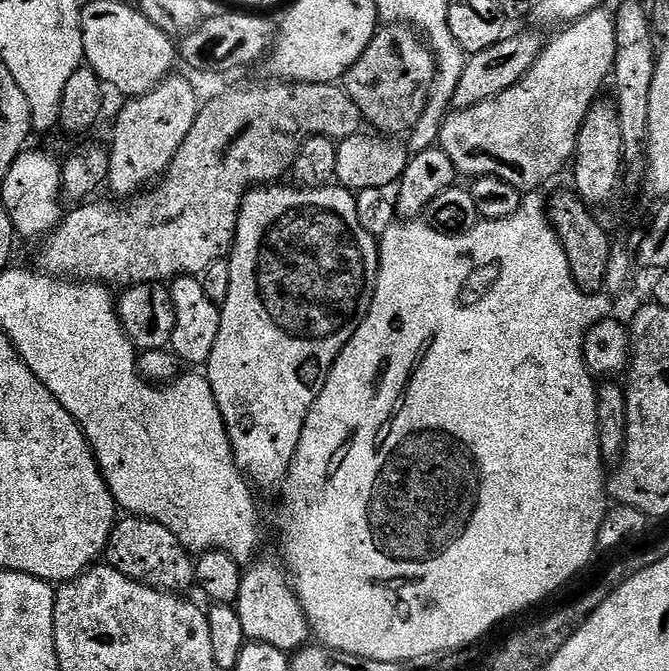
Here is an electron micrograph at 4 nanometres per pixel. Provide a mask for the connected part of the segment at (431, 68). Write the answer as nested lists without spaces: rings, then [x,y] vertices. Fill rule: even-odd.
[[[388,24],[387,26],[381,27],[379,31],[377,31],[376,37],[370,42],[370,46],[366,46],[366,50],[362,54],[362,58],[358,58],[358,62],[348,72],[348,75],[346,77],[346,91],[349,98],[351,98],[351,100],[353,100],[358,106],[361,117],[363,117],[363,119],[367,121],[367,123],[369,120],[369,122],[372,123],[374,127],[376,127],[373,129],[375,129],[377,133],[400,134],[396,132],[403,132],[403,134],[408,134],[412,131],[412,128],[419,121],[419,118],[422,117],[422,112],[426,110],[428,95],[430,95],[433,84],[436,81],[437,71],[438,69],[436,65],[436,58],[433,55],[433,51],[429,47],[429,45],[422,39],[420,32],[418,32],[413,27],[405,26],[402,24]]]

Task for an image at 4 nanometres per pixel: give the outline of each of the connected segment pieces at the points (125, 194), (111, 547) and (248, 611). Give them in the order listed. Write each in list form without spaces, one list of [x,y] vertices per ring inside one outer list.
[[[169,75],[167,80],[145,96],[129,99],[118,114],[112,132],[109,151],[109,174],[107,187],[112,187],[116,198],[131,198],[147,189],[168,171],[174,154],[186,142],[190,126],[201,110],[201,101],[196,101],[196,88],[184,76]]]
[[[124,518],[110,534],[106,553],[107,567],[126,574],[126,578],[140,584],[149,584],[161,592],[187,593],[187,588],[196,584],[196,565],[187,548],[174,538],[166,526],[143,518]]]
[[[264,560],[261,564],[255,564],[243,573],[241,592],[234,603],[244,635],[249,641],[266,642],[266,646],[278,646],[278,650],[292,654],[305,647],[310,640],[308,619],[300,599],[296,597],[296,589],[279,563],[276,565],[272,560]]]

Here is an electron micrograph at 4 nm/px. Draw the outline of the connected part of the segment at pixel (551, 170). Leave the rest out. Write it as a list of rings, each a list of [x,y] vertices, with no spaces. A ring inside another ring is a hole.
[[[611,11],[591,12],[556,34],[553,40],[547,41],[544,51],[520,83],[472,108],[453,111],[445,121],[438,146],[448,155],[450,162],[454,162],[461,177],[502,178],[502,182],[510,182],[510,186],[527,194],[543,189],[547,180],[554,179],[564,167],[569,167],[576,154],[576,139],[582,122],[597,103],[600,87],[609,83],[612,74],[616,57],[616,21]]]

